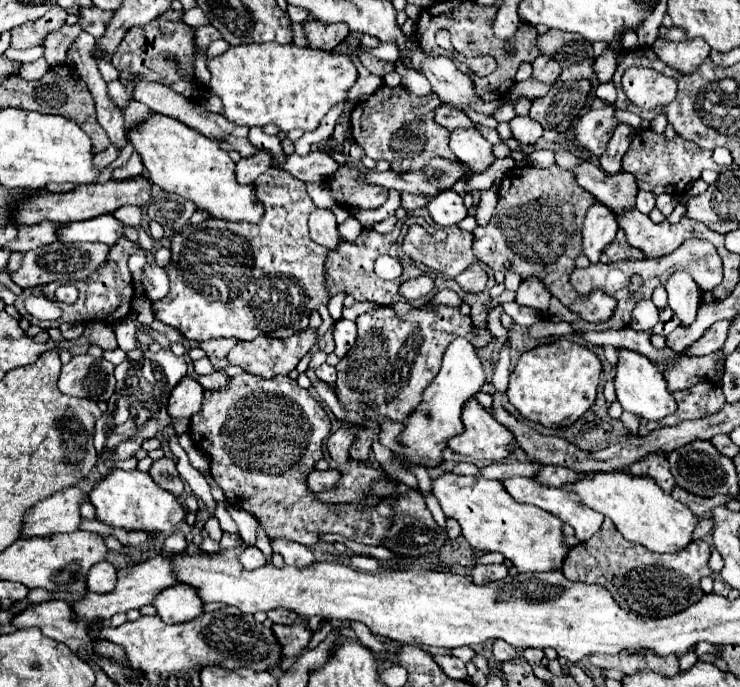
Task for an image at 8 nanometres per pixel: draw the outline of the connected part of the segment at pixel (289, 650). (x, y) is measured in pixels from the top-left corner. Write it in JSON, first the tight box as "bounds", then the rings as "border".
{"bounds":[272,624,310,658],"border":[[[274,624],[272,632],[276,632],[276,640],[280,640],[280,646],[284,648],[282,652],[284,658],[300,656],[300,652],[310,642],[310,630],[306,624],[294,624],[294,626]]]}

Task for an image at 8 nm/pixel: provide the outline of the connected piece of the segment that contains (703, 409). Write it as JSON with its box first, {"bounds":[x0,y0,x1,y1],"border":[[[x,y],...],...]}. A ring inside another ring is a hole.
{"bounds":[638,382,724,436],"border":[[[702,382],[702,384],[694,384],[688,390],[682,392],[674,392],[674,400],[678,404],[676,412],[672,416],[666,416],[664,420],[644,420],[640,418],[640,428],[638,428],[638,436],[646,436],[652,430],[664,428],[664,426],[676,426],[682,420],[696,420],[708,414],[718,412],[724,406],[724,394],[718,386],[710,384],[710,382]]]}

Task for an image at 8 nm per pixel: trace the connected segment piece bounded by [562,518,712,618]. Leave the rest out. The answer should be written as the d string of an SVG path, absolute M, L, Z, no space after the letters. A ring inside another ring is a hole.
M604 518L602 528L590 540L570 548L562 570L570 580L610 588L612 598L622 608L640 612L642 616L660 618L682 612L704 596L700 580L712 574L708 568L708 558L710 546L704 540L694 540L688 548L674 554L658 554L640 544L624 540L614 528L612 520Z

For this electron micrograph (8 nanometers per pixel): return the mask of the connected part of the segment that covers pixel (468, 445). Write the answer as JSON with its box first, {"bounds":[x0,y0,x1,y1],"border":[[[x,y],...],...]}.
{"bounds":[448,398,512,460],"border":[[[476,398],[468,400],[462,410],[464,432],[448,440],[448,448],[476,460],[504,460],[510,456],[512,432],[498,424]]]}

